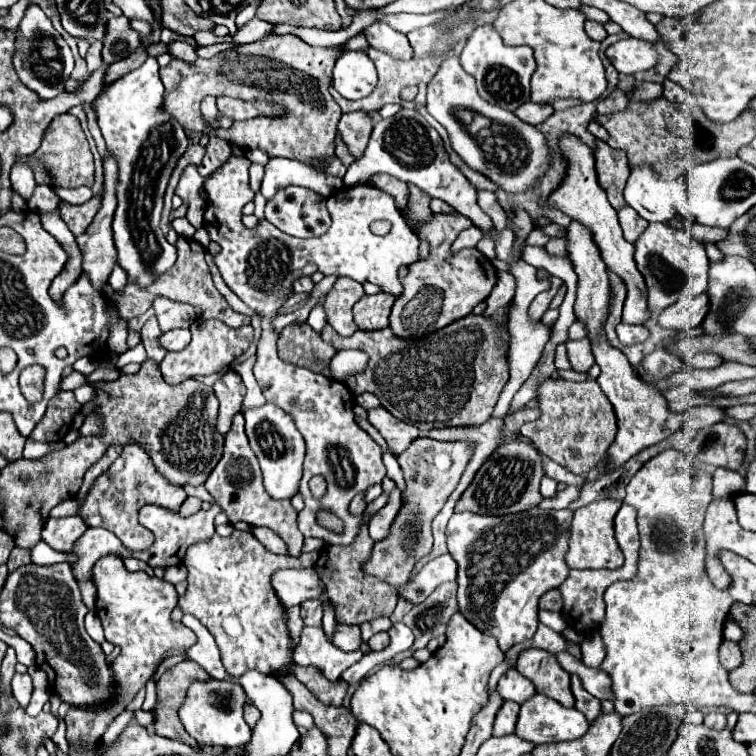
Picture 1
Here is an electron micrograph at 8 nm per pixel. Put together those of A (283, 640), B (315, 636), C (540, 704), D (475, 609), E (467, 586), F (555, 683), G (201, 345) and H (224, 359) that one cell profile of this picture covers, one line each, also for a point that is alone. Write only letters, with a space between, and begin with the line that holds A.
A
B
C
D E
F
G H

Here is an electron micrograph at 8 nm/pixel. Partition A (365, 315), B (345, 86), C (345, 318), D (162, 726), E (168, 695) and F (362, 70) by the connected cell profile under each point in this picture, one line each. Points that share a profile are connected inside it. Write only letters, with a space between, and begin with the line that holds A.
A
B F
C
D E

